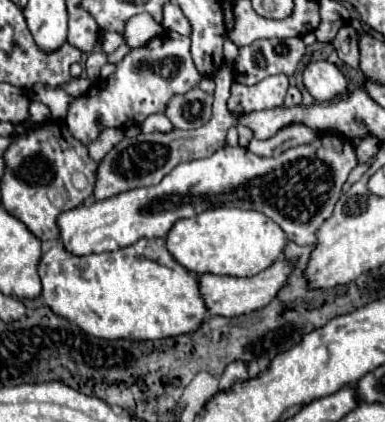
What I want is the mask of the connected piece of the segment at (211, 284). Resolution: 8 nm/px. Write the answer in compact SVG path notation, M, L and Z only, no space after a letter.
M280 257L276 263L272 263L268 269L264 269L262 273L254 275L254 277L230 277L230 275L212 275L212 273L204 273L204 275L196 275L198 279L198 289L200 295L204 297L204 305L208 309L210 315L222 315L222 317L236 317L242 313L250 313L256 309L262 309L264 305L268 305L278 289L286 283L288 273L292 271L292 261L288 261L286 257Z

